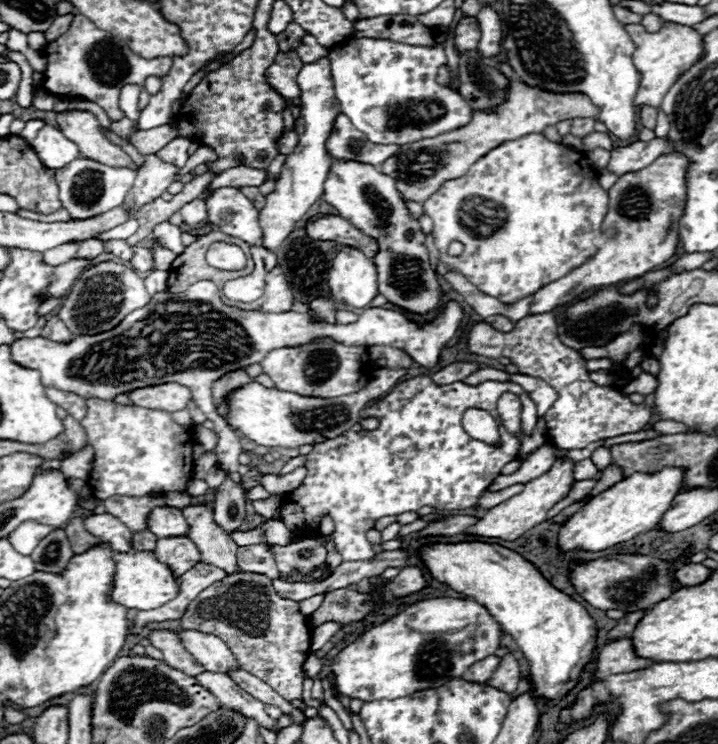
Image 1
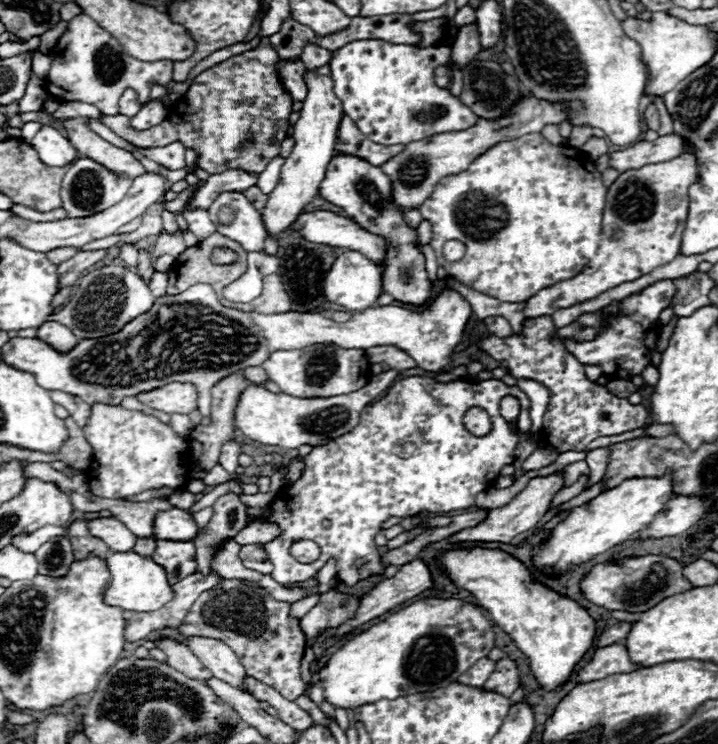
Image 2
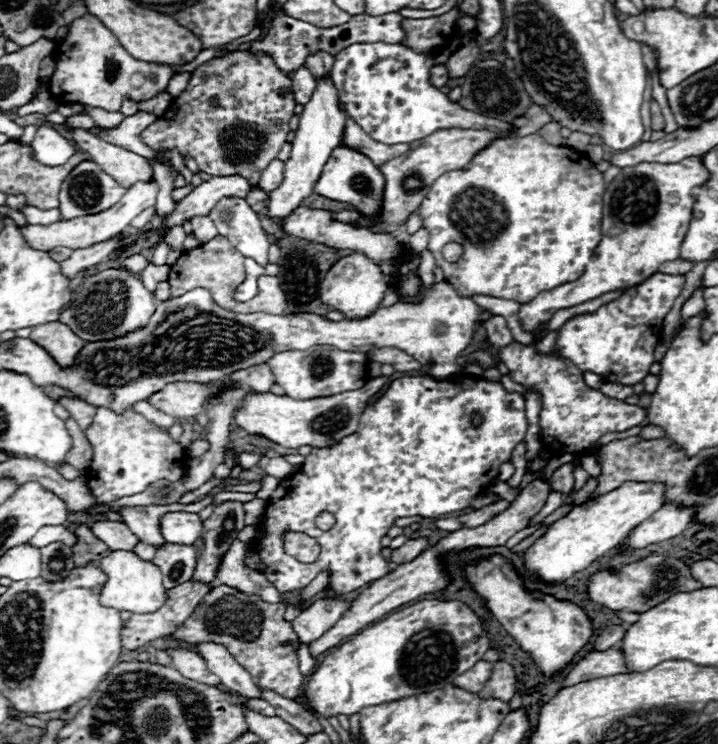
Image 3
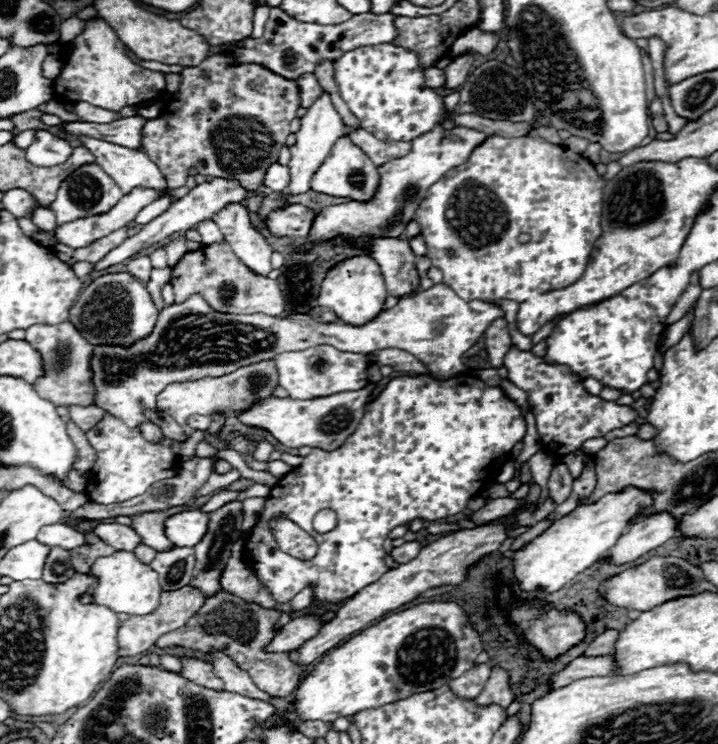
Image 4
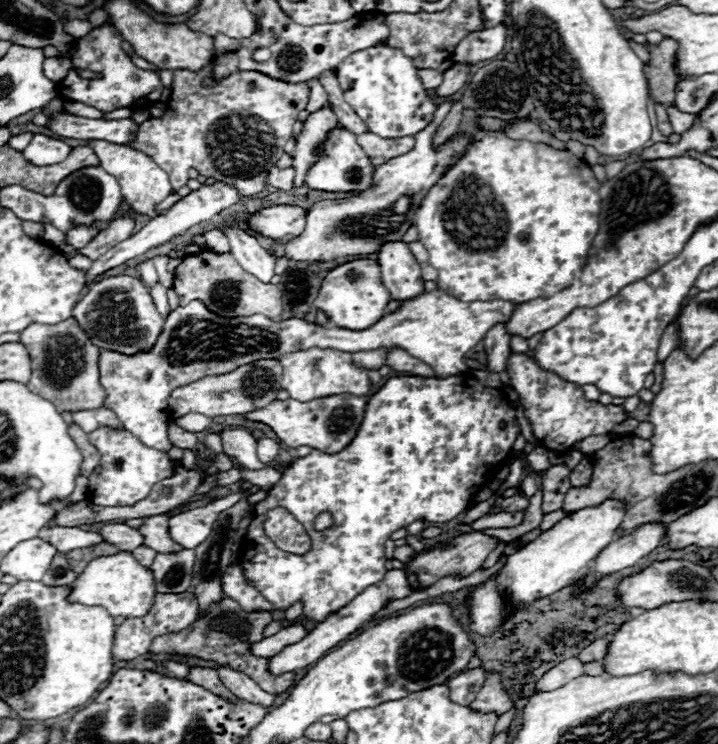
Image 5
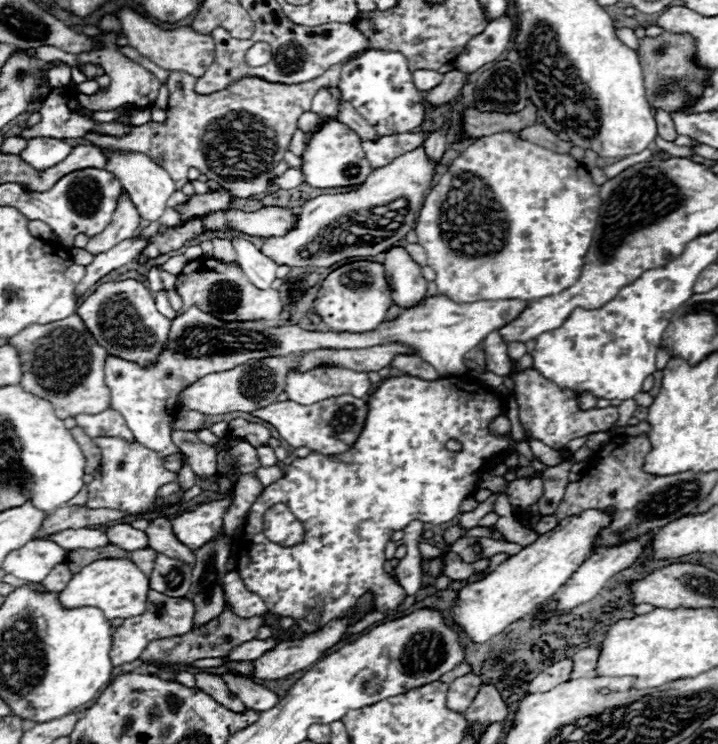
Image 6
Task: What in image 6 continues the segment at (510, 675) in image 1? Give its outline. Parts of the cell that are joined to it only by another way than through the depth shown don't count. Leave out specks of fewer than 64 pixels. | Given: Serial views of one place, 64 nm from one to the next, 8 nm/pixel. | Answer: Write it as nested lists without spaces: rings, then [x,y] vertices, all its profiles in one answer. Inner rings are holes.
[[[482,686],[472,706],[468,706],[468,710],[464,712],[464,716],[468,722],[490,726],[494,722],[502,722],[508,716],[508,706],[504,704],[494,686]]]

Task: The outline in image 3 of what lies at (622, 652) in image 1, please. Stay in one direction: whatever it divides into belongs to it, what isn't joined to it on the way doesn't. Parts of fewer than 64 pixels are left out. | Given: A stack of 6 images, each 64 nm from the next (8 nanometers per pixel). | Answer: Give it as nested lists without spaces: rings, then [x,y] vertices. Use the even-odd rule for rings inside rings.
[[[610,648],[606,652],[590,652],[572,666],[572,670],[562,680],[562,686],[570,686],[576,682],[602,678],[602,676],[624,674],[624,672],[626,672],[626,664],[622,650]]]

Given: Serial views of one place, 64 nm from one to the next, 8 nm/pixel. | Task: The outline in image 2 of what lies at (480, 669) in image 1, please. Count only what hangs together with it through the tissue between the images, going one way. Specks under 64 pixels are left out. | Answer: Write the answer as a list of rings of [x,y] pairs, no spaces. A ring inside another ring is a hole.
[[[484,658],[484,660],[476,662],[476,666],[472,666],[466,674],[462,674],[462,676],[458,678],[458,682],[460,682],[460,684],[464,684],[464,686],[482,688],[482,686],[484,686],[484,682],[486,682],[486,680],[490,678],[490,674],[494,672],[494,666],[496,666],[496,662],[494,662],[494,660]]]

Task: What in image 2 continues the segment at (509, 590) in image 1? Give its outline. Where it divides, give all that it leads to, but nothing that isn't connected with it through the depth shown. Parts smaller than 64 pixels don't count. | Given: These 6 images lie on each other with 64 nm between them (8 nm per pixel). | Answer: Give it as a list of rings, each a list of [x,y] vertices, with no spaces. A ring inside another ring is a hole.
[[[450,550],[440,554],[438,562],[510,634],[514,644],[528,656],[530,668],[544,690],[554,690],[570,678],[596,636],[596,622],[578,602],[534,582],[526,566],[502,550]]]

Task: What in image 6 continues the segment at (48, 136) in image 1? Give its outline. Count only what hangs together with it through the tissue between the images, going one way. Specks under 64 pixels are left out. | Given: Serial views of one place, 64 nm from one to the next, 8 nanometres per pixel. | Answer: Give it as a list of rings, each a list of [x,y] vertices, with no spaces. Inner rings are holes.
[[[34,138],[28,140],[26,148],[20,152],[20,158],[30,164],[34,170],[42,172],[56,164],[60,164],[68,154],[72,152],[72,146],[58,138]]]

